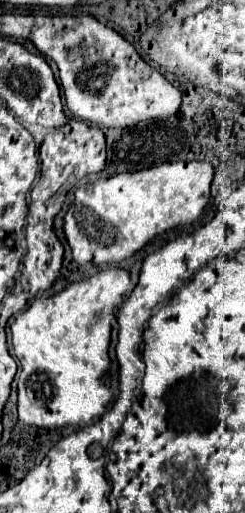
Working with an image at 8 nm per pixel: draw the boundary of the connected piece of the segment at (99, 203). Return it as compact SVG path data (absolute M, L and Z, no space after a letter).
M207 161L163 163L77 187L75 199L63 217L63 231L73 249L73 259L95 267L121 263L167 229L191 225L211 199L213 175L215 169Z

